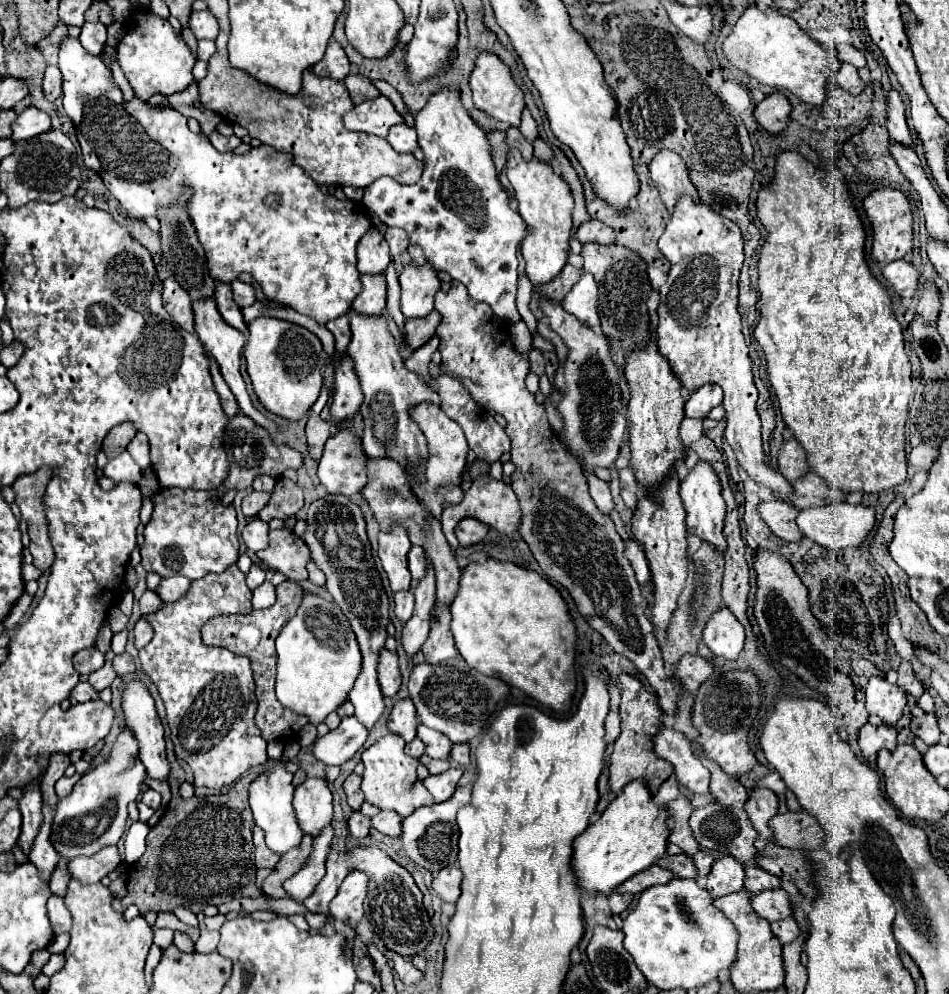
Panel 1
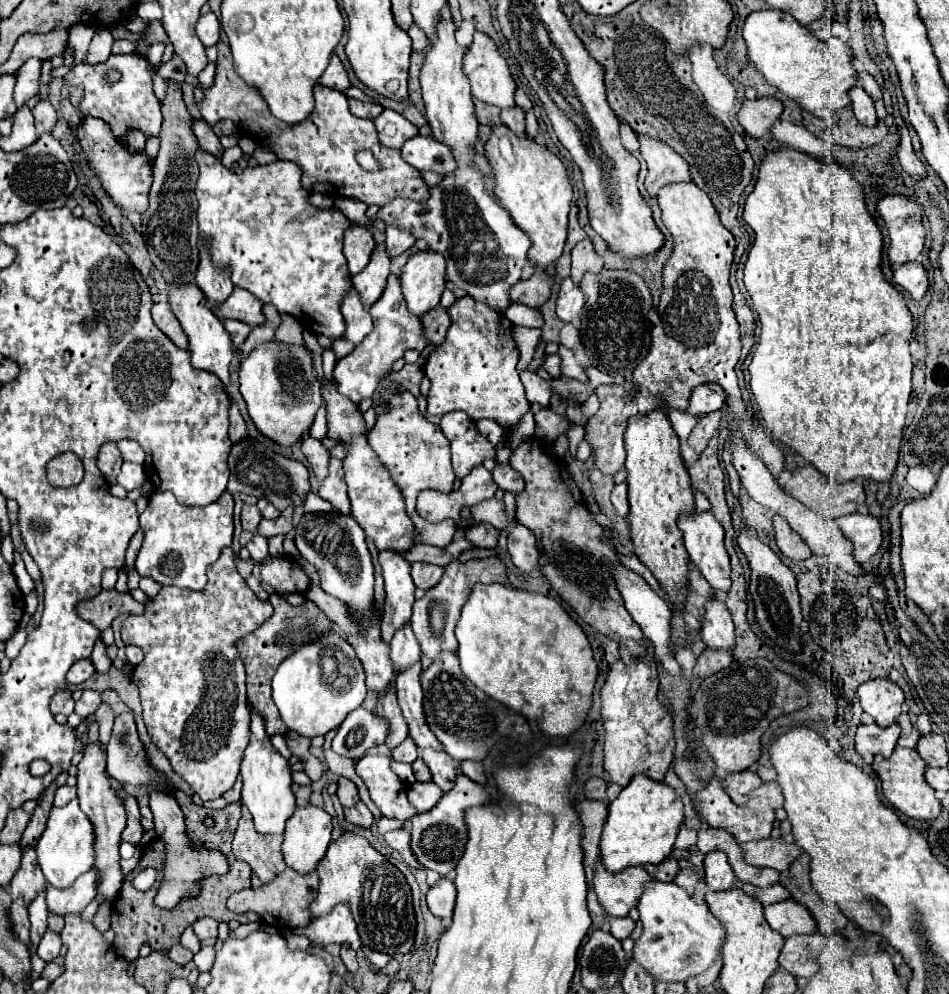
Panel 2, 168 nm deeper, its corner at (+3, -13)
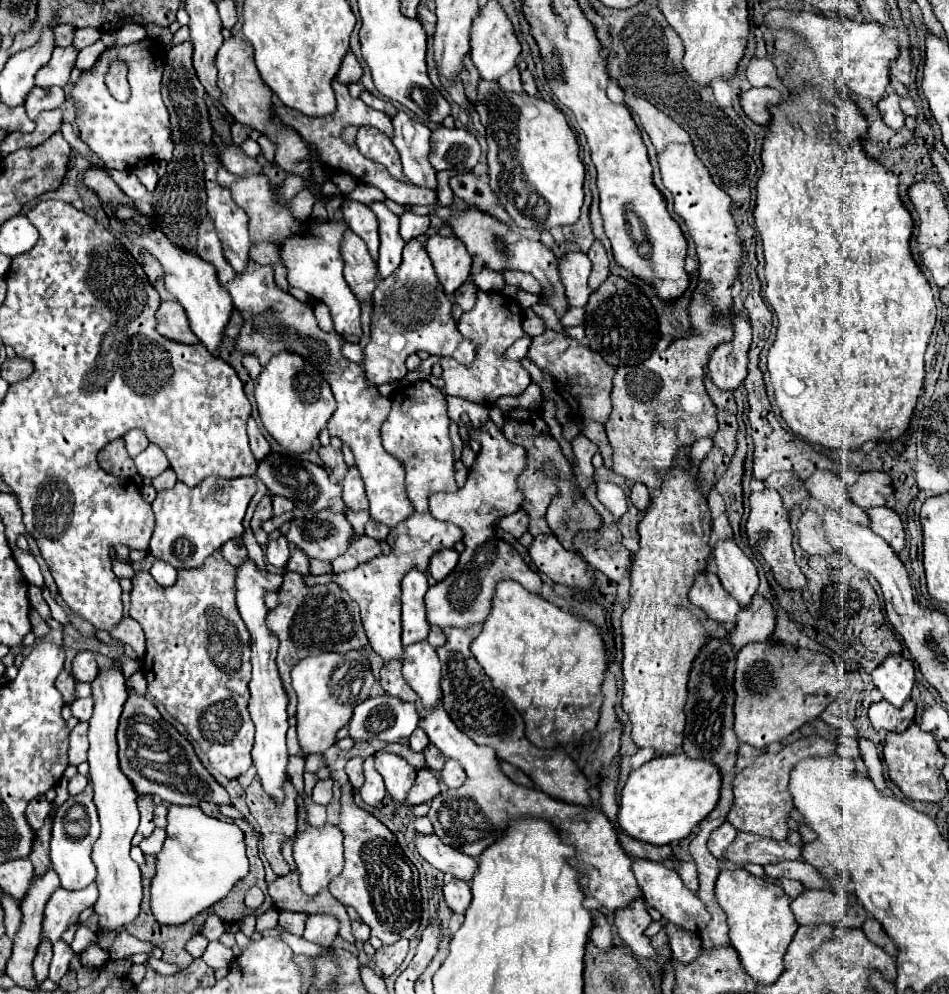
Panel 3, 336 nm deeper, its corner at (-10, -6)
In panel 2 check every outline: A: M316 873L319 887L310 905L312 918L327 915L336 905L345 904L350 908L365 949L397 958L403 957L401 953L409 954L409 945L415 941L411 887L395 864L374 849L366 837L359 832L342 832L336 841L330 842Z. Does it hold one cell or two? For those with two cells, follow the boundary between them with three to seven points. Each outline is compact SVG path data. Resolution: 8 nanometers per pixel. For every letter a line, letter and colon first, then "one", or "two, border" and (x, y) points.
A: one

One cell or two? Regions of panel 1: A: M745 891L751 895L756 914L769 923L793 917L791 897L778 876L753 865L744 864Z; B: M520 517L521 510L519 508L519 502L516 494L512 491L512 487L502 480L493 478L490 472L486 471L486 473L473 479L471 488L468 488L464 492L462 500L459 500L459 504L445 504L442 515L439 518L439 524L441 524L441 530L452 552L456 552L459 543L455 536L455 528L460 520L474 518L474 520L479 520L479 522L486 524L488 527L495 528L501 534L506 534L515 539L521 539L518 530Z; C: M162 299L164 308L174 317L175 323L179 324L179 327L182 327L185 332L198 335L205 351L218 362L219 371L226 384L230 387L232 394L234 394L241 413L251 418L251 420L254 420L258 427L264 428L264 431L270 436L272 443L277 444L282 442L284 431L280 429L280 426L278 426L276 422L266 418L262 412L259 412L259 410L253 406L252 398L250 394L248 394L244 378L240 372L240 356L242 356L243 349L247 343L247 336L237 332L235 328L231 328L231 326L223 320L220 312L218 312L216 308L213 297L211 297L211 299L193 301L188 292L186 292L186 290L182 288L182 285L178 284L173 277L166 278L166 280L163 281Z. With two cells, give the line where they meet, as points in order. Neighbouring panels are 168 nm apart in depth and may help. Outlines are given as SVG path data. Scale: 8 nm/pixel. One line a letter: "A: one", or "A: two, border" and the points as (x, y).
A: two, border (783, 885), (776, 888), (762, 889), (758, 893), (751, 895)
B: one
C: two, border (193, 301), (193, 328), (195, 332)

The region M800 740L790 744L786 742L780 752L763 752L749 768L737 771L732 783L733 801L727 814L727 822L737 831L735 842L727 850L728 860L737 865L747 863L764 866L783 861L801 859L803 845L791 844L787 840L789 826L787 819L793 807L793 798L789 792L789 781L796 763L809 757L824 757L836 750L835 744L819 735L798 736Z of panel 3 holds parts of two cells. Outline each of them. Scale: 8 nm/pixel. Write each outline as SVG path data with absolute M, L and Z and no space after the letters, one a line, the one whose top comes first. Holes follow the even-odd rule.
M819 735L798 736L800 740L790 744L786 742L780 752L763 752L749 768L737 771L732 783L733 801L727 814L727 822L739 832L758 834L772 840L785 840L789 833L787 819L793 807L793 798L789 792L789 781L796 763L809 757L824 757L836 750L835 744Z
M737 831L735 842L727 850L728 860L737 865L747 863L764 866L783 861L801 859L803 845L791 844L789 840L772 840L758 834Z

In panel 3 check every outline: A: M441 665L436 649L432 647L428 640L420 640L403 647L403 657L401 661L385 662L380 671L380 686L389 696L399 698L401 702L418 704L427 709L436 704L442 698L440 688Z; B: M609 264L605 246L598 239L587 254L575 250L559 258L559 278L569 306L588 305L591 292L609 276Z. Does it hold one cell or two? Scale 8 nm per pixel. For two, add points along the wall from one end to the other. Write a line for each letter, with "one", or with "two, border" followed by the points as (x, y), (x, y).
A: two, border (401, 660), (403, 678), (417, 695), (418, 703)
B: two, border (587, 254), (587, 258), (590, 261), (587, 285), (593, 290)

